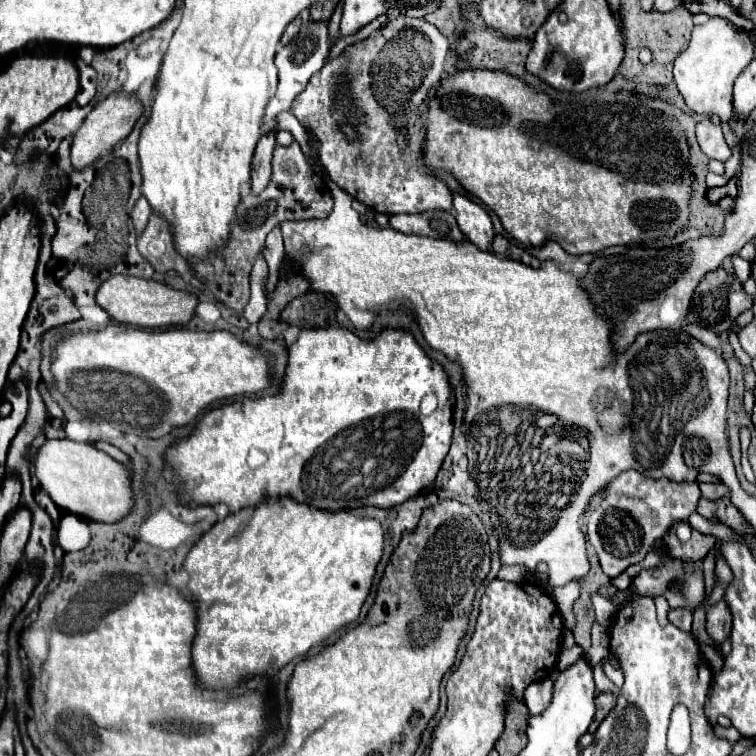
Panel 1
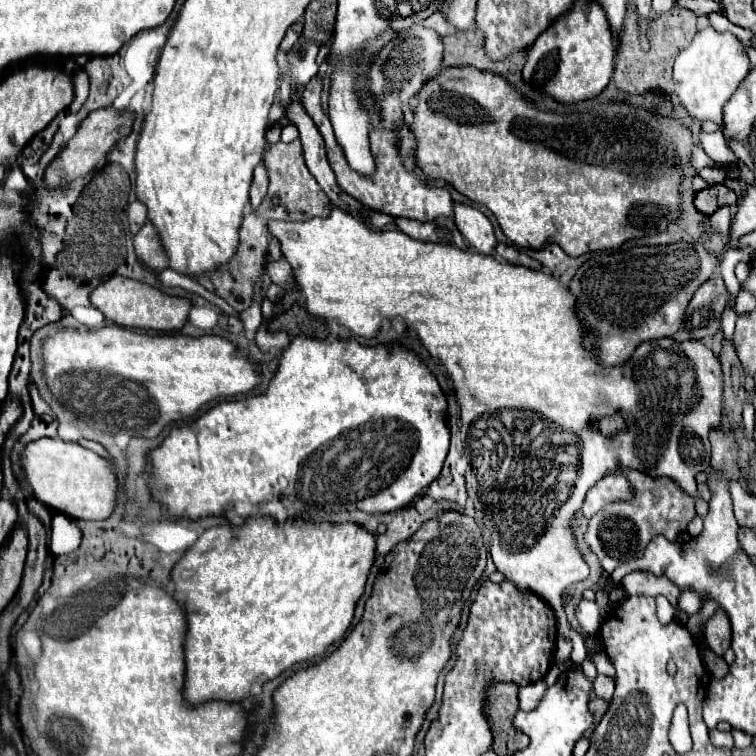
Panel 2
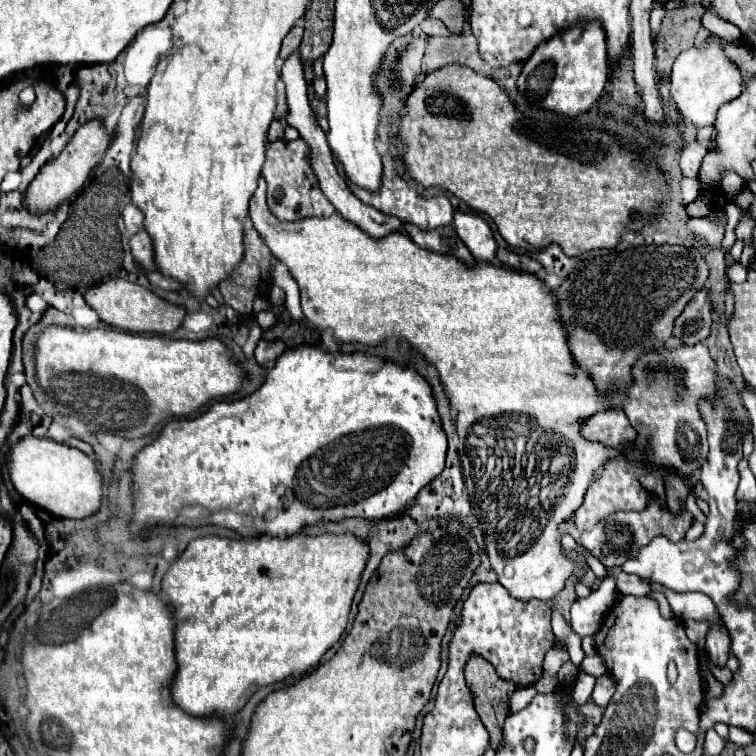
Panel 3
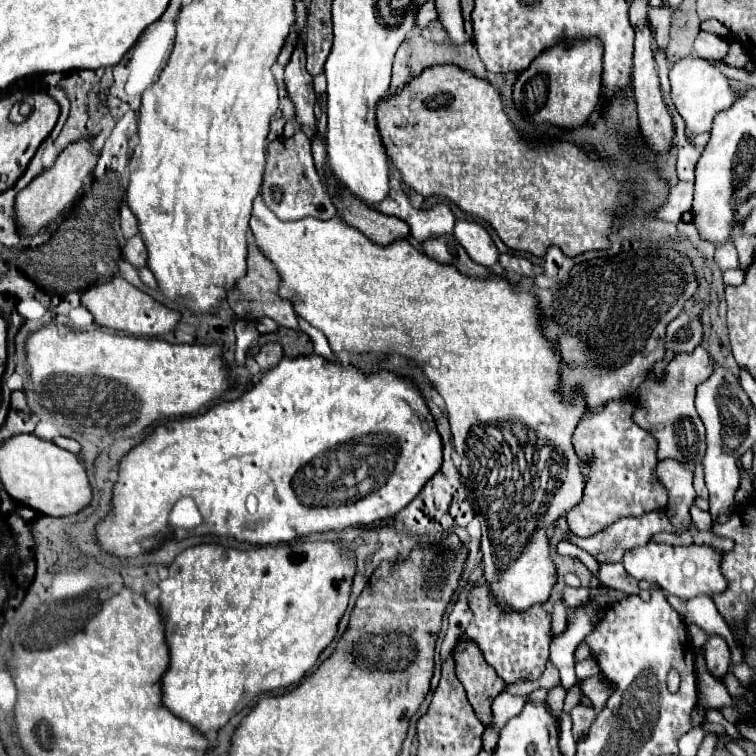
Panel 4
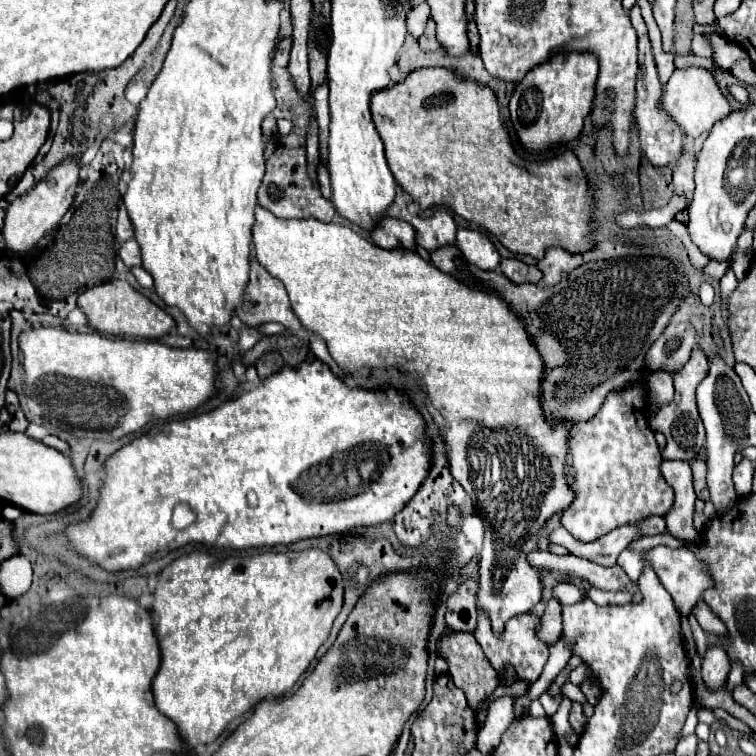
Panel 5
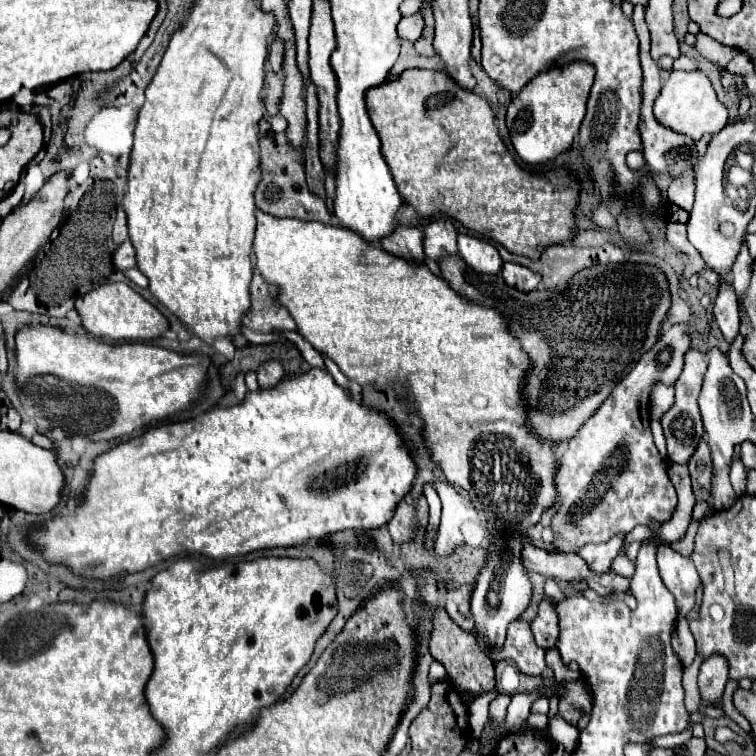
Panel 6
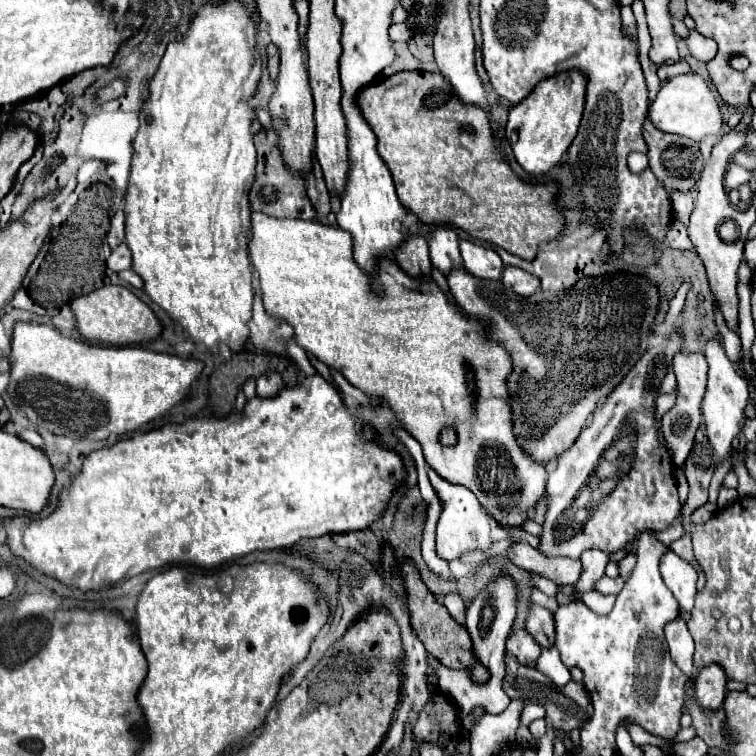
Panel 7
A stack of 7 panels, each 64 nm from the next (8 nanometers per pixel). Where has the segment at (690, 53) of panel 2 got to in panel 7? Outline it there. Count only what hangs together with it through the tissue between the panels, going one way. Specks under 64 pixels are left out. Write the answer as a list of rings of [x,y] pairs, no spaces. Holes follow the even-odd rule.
[[[678,74],[660,88],[656,100],[650,106],[650,120],[656,128],[670,132],[670,134],[680,134],[686,138],[692,138],[700,142],[704,136],[720,136],[722,134],[722,124],[724,124],[724,114],[710,92],[706,80],[700,74]]]

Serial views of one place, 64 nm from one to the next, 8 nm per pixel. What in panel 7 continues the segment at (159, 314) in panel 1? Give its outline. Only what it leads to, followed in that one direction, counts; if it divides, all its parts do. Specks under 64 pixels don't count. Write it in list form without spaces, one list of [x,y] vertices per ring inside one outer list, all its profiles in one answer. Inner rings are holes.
[[[102,286],[86,296],[80,296],[72,302],[76,316],[76,328],[88,342],[100,342],[108,346],[128,346],[148,342],[160,336],[162,324],[156,314],[128,288],[124,286]]]

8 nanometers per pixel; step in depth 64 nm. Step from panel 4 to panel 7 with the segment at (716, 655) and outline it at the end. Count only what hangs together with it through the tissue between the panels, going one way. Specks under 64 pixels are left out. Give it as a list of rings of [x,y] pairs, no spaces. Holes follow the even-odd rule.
[[[718,664],[700,670],[696,678],[696,700],[704,708],[718,710],[726,698],[726,672]]]

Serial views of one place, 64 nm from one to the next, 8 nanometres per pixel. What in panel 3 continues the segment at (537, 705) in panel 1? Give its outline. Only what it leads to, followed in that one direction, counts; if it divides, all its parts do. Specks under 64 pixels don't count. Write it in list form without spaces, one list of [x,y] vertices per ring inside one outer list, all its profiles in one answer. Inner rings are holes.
[[[535,685],[519,687],[510,696],[510,713],[519,712],[527,707],[536,694],[538,694],[538,692],[536,692]]]

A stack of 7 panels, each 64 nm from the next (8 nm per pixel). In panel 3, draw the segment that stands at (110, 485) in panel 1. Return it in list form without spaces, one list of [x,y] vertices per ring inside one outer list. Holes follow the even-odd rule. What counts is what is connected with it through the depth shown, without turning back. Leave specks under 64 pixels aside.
[[[22,438],[10,452],[10,478],[30,504],[56,518],[88,518],[102,506],[104,486],[94,456],[50,438]]]

